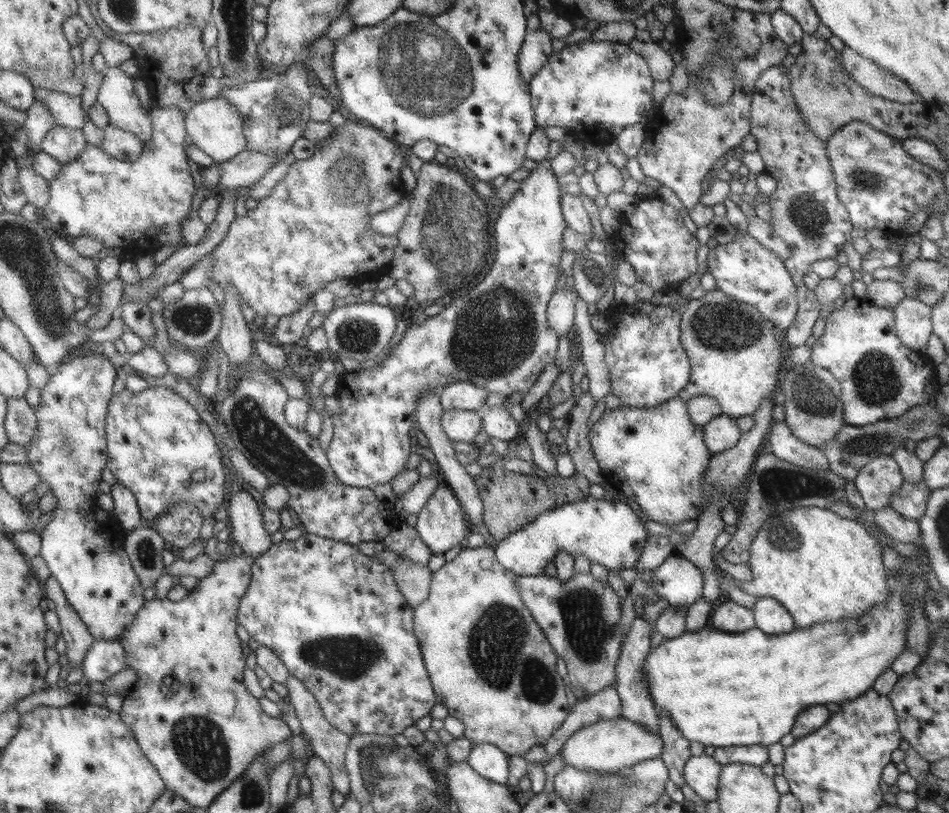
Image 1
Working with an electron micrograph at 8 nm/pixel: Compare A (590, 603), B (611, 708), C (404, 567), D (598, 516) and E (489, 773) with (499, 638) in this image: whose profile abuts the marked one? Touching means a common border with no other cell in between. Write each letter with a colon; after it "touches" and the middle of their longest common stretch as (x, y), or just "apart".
A: touches (534, 620)
B: touches (557, 728)
C: touches (426, 594)
D: touches (501, 565)
E: touches (492, 746)

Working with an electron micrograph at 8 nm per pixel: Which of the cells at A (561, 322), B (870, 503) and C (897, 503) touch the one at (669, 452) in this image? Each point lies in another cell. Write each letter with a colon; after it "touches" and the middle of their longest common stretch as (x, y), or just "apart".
A: apart
B: apart
C: apart

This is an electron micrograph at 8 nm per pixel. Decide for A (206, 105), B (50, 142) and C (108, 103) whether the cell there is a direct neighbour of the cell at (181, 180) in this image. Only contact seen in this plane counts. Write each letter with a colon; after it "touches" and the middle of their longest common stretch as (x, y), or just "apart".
A: touches (184, 127)
B: touches (75, 157)
C: touches (150, 130)

